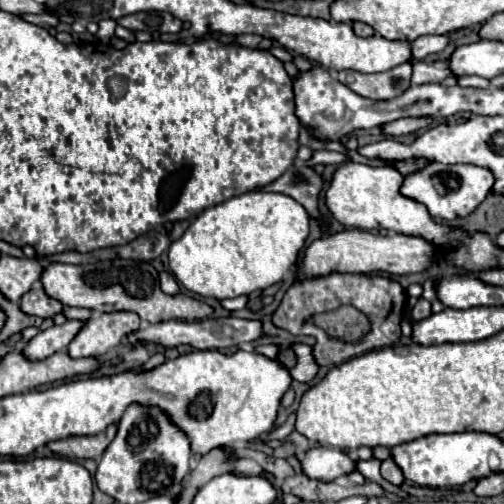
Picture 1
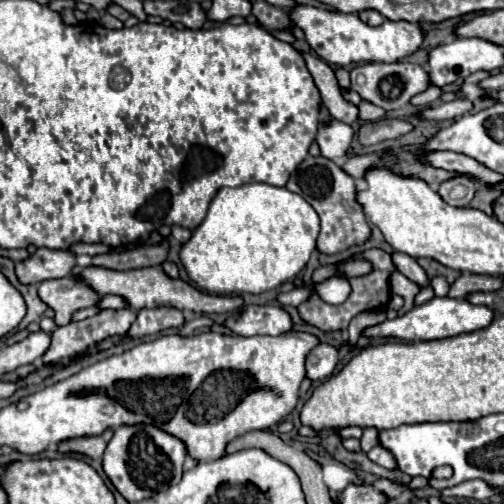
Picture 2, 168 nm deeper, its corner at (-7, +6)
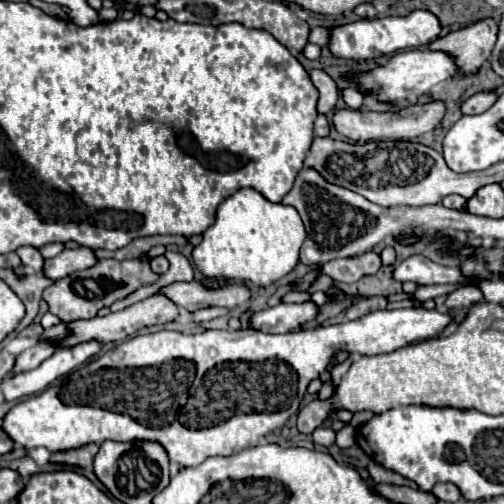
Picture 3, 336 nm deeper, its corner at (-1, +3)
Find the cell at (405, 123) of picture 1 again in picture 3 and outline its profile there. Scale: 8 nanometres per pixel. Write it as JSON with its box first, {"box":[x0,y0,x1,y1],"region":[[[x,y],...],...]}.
{"box":[462,93,498,115],"region":[[[476,93],[472,95],[468,101],[464,101],[462,105],[462,113],[466,115],[474,115],[474,113],[484,113],[486,109],[490,109],[496,103],[498,95],[496,93]]]}

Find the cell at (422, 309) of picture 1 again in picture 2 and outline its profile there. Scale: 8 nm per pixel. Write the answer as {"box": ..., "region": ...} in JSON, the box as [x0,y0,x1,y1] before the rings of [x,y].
{"box":[392,252,430,288],"region":[[[394,252],[394,254],[392,254],[392,260],[394,260],[396,268],[398,268],[408,280],[416,282],[420,288],[430,286],[430,280],[428,280],[424,268],[422,268],[414,258],[410,258],[408,254],[402,254],[402,252]]]}

